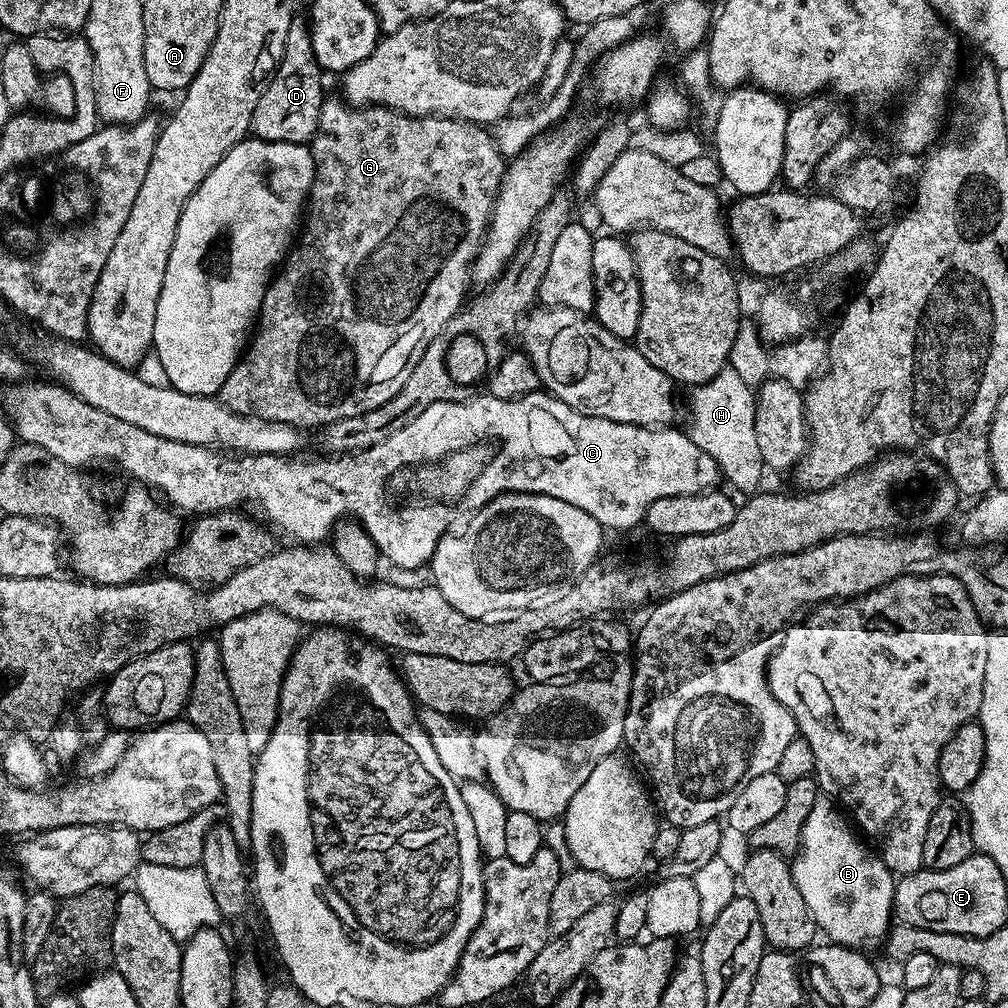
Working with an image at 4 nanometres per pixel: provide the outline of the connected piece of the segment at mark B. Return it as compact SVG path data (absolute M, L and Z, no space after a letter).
M818 798L814 802L806 817L806 826L802 826L800 851L791 865L794 882L802 898L806 898L817 929L823 935L825 932L831 943L872 950L868 948L876 943L877 947L887 937L894 923L892 903L897 877L857 835L845 813L831 799Z

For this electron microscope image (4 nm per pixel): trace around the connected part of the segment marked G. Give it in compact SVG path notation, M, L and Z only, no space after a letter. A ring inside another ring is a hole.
M340 98L325 99L318 118L318 130L310 141L316 173L310 199L306 204L306 219L303 221L302 231L273 275L260 307L254 335L220 388L220 403L225 404L230 411L237 412L239 416L253 416L259 420L288 424L291 428L301 430L316 430L335 420L366 414L390 402L390 398L394 398L394 394L398 394L398 390L406 386L406 378L410 378L426 346L434 342L446 322L450 322L450 318L460 311L466 300L464 291L470 285L472 264L484 242L484 233L488 231L488 221L492 218L492 207L496 205L496 196L500 193L500 184L504 181L506 171L506 156L505 160L503 156L505 153L497 137L493 133L492 137L488 132L491 131L487 127L451 116L408 116L404 112L395 112L392 108L353 106Z

